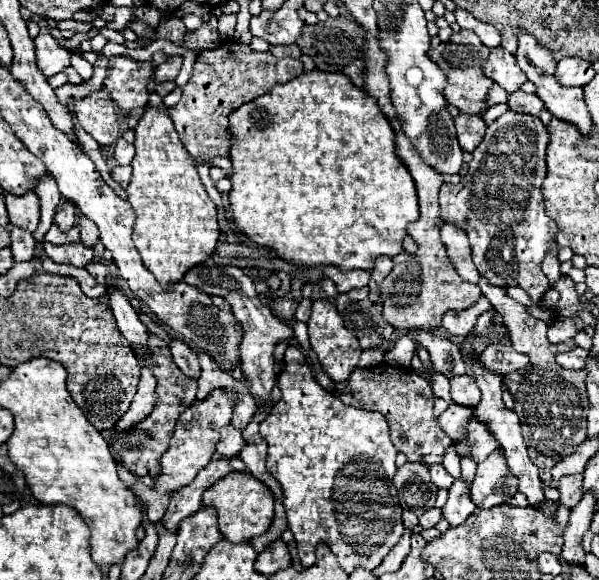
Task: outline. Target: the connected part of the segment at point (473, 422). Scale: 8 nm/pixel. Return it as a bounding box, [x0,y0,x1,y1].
[452,409,502,463]

